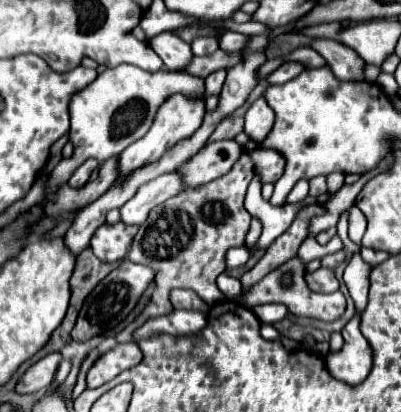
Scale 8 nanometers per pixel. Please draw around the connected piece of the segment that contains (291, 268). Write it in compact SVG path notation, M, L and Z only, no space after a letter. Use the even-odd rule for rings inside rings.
M291 258L289 262L285 262L283 266L279 266L277 270L269 272L261 282L257 282L255 286L251 286L245 294L237 296L237 302L245 304L247 308L253 308L257 304L279 303L285 304L289 308L289 312L299 314L299 316L311 316L311 318L321 318L325 322L333 322L337 320L347 306L347 300L343 296L343 292L331 292L331 294L319 294L319 292L311 292L305 284L305 266L299 258ZM291 274L291 284L283 282L283 276Z

